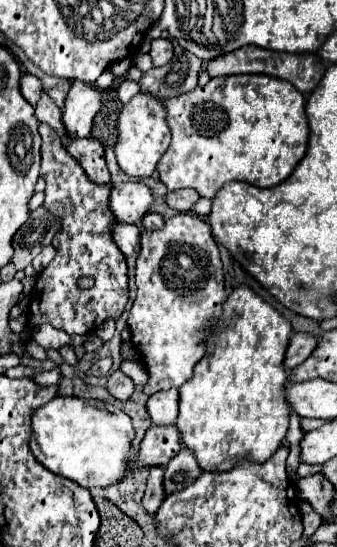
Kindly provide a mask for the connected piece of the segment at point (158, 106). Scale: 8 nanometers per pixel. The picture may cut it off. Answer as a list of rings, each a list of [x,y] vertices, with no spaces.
[[[138,93],[124,105],[118,117],[118,141],[114,145],[116,161],[128,177],[150,177],[156,163],[170,145],[170,129],[166,125],[166,109],[160,99]]]

